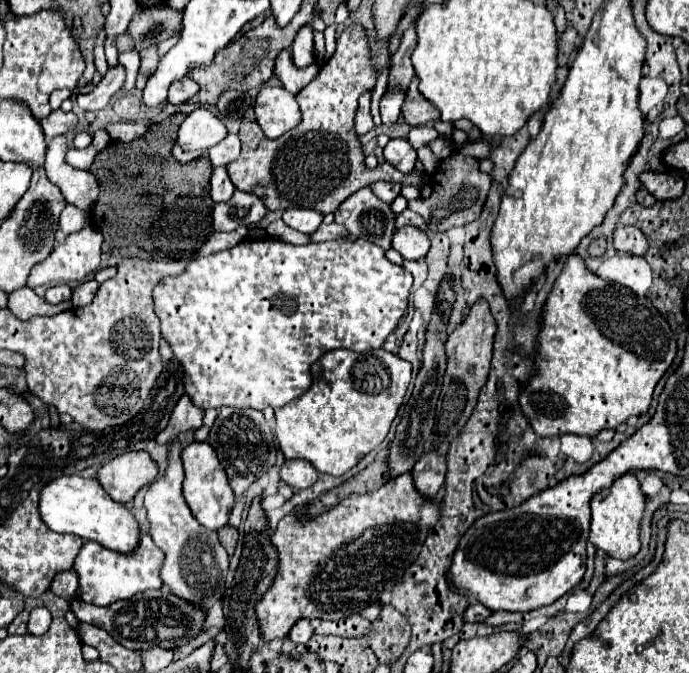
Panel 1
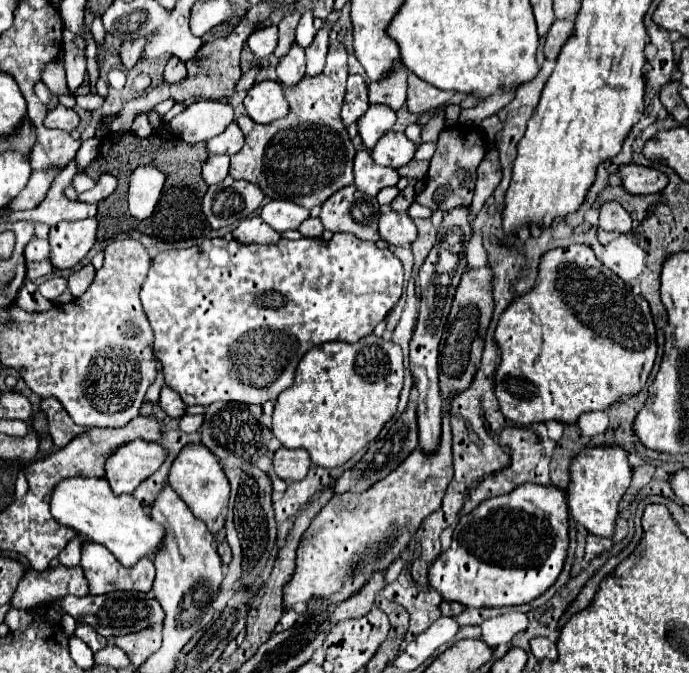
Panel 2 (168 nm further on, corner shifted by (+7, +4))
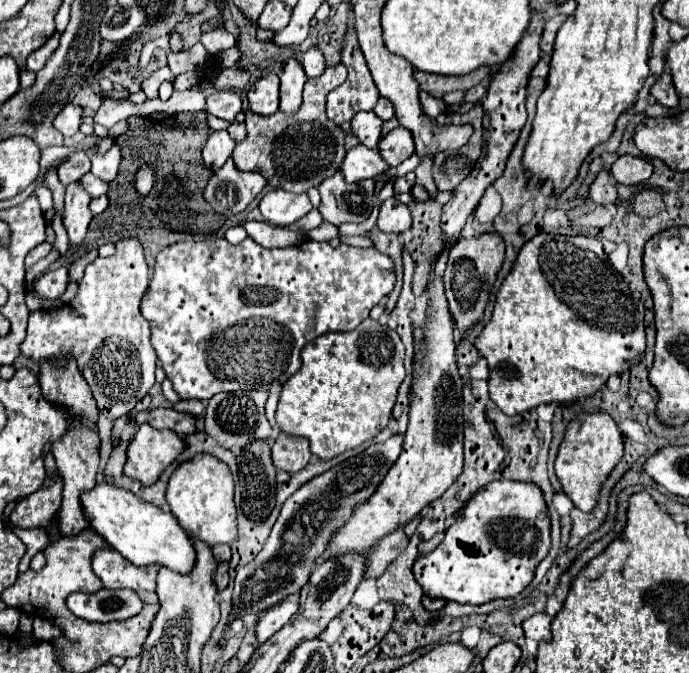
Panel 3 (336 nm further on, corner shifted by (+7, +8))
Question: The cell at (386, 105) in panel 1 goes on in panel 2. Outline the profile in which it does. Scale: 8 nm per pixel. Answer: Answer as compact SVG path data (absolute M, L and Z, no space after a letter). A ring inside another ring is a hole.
M370 106L368 112L358 120L358 132L368 148L374 148L376 140L392 130L396 122L396 112L388 106Z

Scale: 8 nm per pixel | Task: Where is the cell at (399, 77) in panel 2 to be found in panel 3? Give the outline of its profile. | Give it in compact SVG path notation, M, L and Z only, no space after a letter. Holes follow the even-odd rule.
M380 98L378 100L378 104L376 104L376 108L374 108L374 114L380 118L380 120L390 120L390 118L394 118L394 106L392 106L392 102L388 102L388 98Z

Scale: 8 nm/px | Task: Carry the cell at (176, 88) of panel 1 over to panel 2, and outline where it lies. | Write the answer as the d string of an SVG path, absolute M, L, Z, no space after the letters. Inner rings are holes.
M172 56L166 64L166 70L164 70L164 82L180 84L184 80L186 80L186 66L184 66L184 62L180 62L178 58Z

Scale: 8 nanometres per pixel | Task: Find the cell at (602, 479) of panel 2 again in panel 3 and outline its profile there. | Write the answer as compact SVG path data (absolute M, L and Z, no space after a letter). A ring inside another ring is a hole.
M582 412L568 424L554 462L554 472L562 484L562 490L570 496L576 508L580 508L582 512L590 512L596 506L600 486L610 474L610 470L620 462L622 454L624 454L624 438L610 414Z

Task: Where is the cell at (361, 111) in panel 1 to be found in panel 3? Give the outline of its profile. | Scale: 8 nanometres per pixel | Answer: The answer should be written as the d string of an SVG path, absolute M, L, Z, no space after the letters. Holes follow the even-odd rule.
M350 20L348 24L348 30L346 30L346 36L344 36L344 42L340 46L340 58L342 58L342 64L348 68L348 78L342 86L338 86L336 90L328 92L328 98L326 98L326 116L332 120L332 122L338 122L344 124L344 122L350 122L358 112L362 110L374 110L380 94L374 86L374 80L372 80L372 74L364 62L364 54L360 50L360 44L358 44L358 38L356 38L356 28L354 28L354 22Z

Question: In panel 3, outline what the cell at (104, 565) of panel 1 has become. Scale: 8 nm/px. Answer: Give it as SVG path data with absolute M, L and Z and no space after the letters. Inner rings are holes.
M112 548L98 550L94 554L92 568L100 576L104 586L112 588L112 590L128 588L134 592L142 592L142 590L156 588L156 574L158 574L156 566L136 568Z

